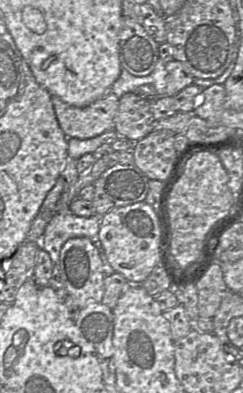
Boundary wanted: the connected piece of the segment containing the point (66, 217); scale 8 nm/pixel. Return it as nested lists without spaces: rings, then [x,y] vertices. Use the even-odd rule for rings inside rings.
[[[57,212],[48,222],[40,248],[45,250],[52,262],[58,264],[63,244],[70,238],[87,237],[97,247],[105,275],[115,273],[110,265],[99,238],[101,217],[95,214],[91,217],[80,217],[71,212]]]

